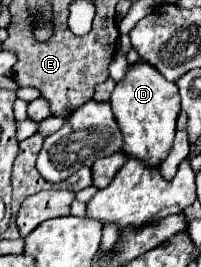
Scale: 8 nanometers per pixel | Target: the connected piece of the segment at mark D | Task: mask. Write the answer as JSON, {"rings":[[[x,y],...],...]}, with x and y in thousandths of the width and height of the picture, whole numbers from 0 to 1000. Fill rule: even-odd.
{"rings":[[[692,228],[672,243],[642,243],[612,303],[592,303],[552,348],[542,386],[612,498],[612,566],[721,603],[731,618],[791,625],[861,543],[871,453],[900,416],[881,318],[821,303],[821,288],[801,288],[801,273],[781,273],[781,258],[751,243],[721,243],[721,228]]]}

